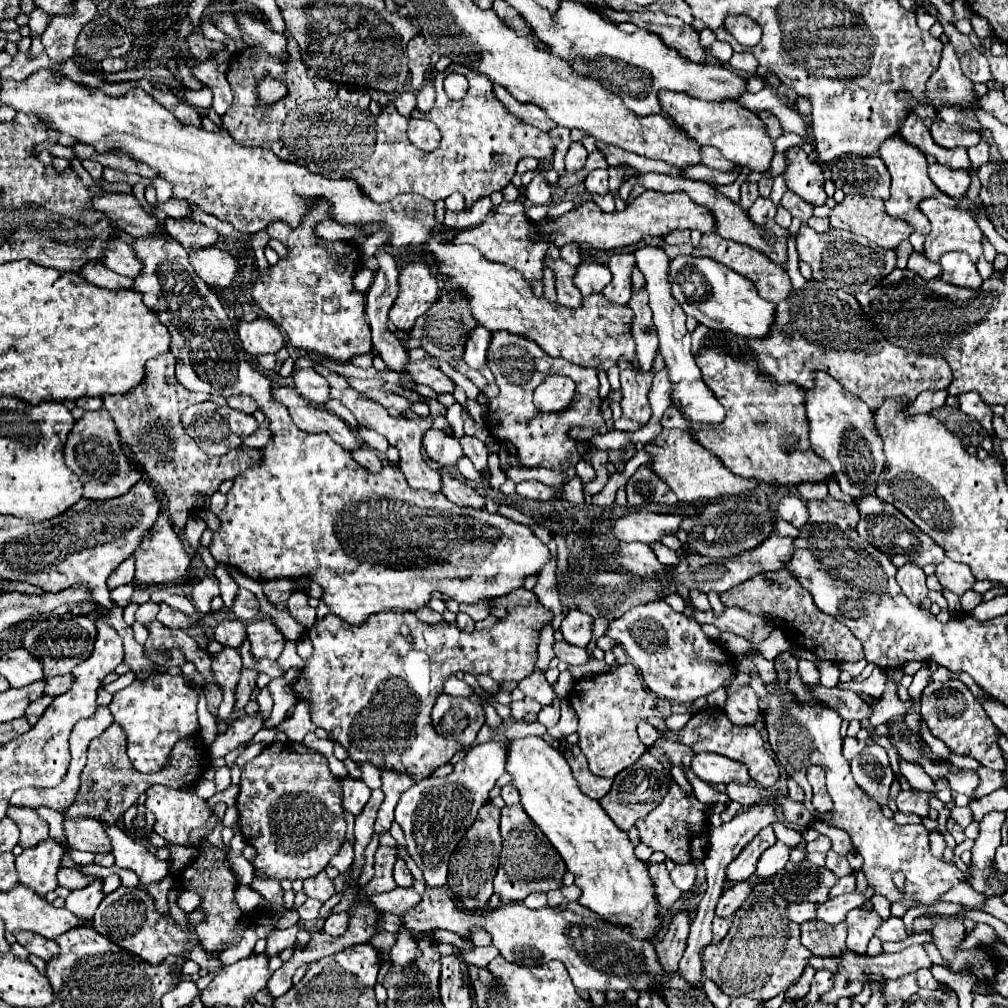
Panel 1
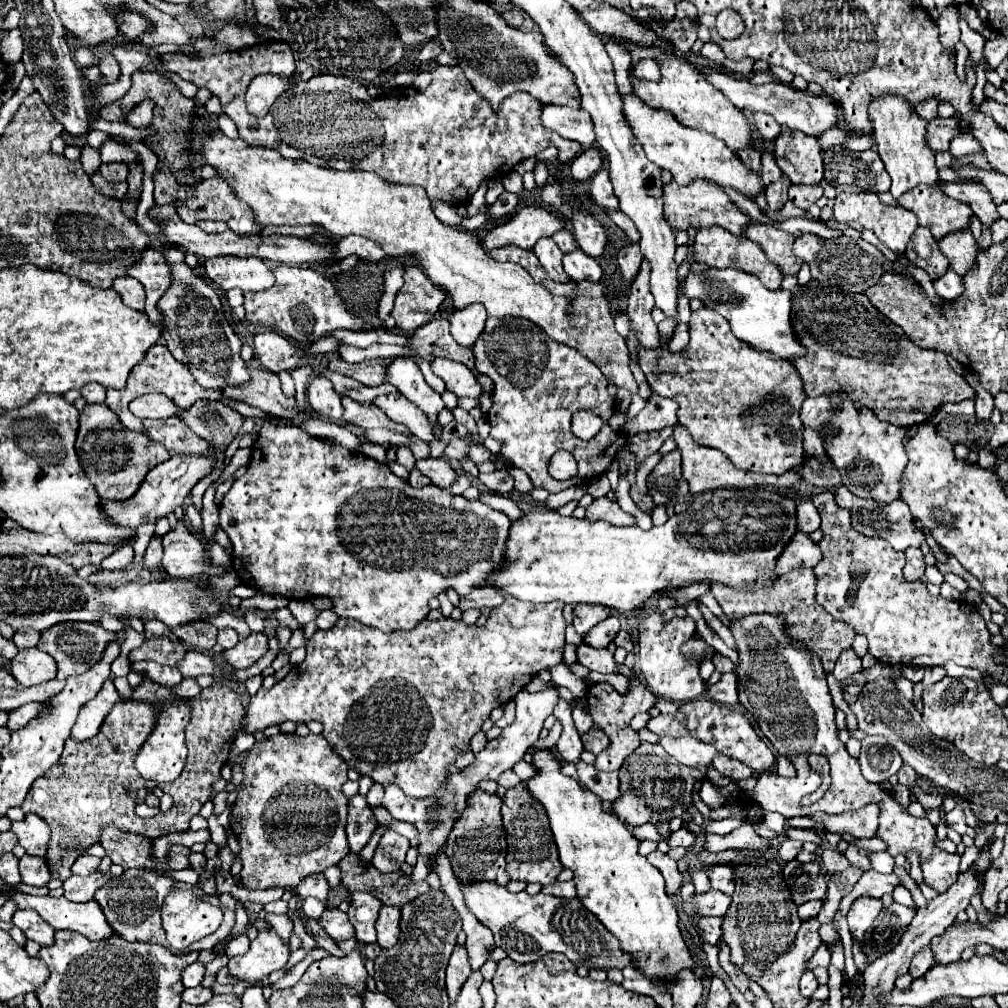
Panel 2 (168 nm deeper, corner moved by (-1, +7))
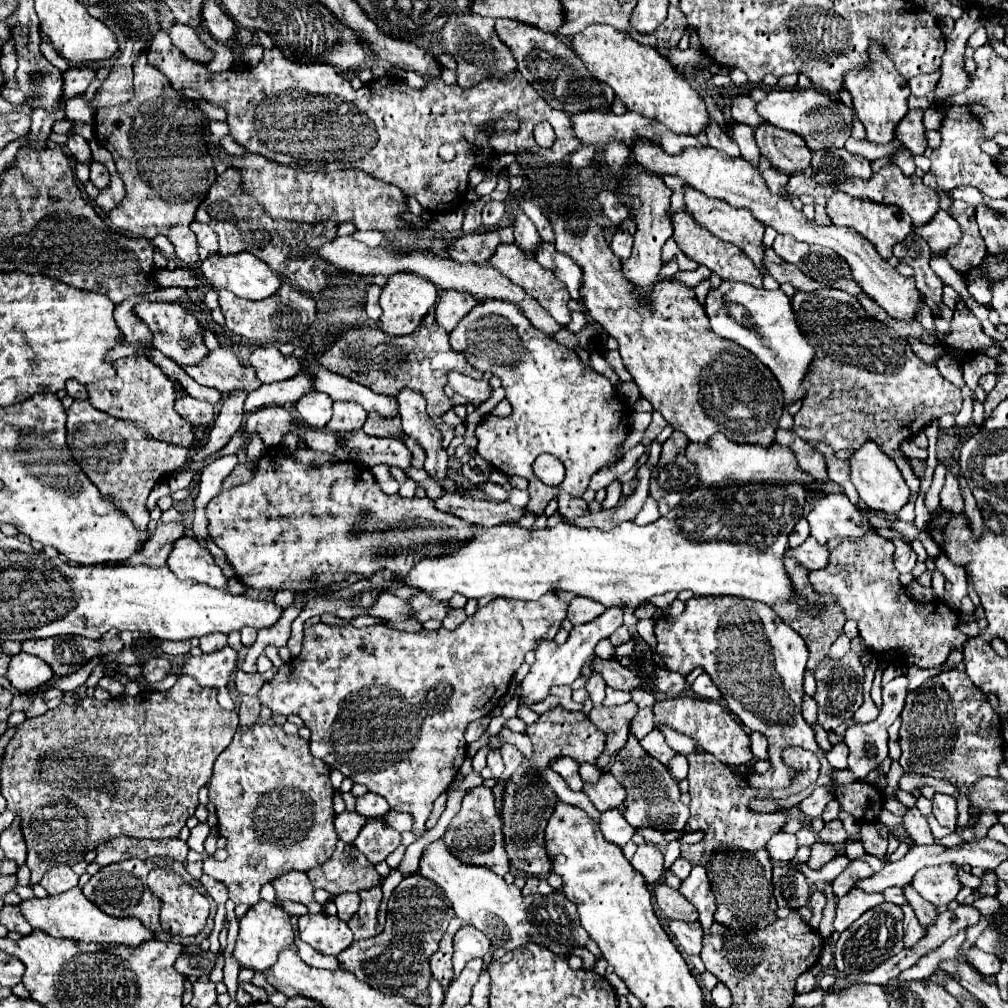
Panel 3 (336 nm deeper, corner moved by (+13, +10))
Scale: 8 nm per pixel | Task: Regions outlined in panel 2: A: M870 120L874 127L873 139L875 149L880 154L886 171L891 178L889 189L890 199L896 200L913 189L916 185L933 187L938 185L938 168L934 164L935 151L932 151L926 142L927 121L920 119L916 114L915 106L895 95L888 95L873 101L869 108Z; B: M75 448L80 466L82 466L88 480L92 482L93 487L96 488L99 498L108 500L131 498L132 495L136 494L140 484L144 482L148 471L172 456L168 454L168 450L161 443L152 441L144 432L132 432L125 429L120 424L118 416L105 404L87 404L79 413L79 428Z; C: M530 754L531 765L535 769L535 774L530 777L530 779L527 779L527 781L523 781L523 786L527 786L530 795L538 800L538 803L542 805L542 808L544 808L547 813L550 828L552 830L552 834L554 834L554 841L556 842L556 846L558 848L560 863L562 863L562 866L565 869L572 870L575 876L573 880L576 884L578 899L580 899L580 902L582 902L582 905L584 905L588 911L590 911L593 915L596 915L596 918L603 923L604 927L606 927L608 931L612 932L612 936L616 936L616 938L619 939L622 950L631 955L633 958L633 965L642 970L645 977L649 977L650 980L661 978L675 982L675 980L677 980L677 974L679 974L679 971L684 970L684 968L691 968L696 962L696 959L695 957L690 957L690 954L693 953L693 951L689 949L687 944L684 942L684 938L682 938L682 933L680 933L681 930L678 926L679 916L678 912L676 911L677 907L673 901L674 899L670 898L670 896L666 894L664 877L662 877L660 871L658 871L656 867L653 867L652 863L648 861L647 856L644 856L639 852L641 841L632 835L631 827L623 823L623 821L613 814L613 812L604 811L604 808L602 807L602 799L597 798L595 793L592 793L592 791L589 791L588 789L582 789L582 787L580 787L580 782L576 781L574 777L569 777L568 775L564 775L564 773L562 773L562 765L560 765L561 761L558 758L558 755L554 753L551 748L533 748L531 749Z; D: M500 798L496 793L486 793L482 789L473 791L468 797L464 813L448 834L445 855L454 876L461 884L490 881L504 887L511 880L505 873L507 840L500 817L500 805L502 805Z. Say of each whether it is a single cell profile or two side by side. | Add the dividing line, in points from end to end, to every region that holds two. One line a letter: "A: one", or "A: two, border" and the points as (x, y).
A: one
B: one
C: one
D: one

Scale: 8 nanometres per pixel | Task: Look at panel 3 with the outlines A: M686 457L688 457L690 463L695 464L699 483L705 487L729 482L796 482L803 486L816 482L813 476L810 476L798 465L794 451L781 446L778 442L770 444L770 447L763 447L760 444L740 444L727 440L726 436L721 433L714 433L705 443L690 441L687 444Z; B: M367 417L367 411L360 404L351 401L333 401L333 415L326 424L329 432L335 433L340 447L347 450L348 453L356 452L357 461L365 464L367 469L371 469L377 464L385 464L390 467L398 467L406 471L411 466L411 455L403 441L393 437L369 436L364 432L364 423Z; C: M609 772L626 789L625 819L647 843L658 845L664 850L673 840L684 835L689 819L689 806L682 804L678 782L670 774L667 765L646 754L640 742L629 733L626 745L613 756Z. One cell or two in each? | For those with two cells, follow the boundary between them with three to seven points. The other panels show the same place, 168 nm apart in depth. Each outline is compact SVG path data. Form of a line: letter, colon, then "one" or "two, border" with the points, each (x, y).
A: one
B: two, border (362, 429), (338, 431), (335, 433)
C: two, border (635, 829), (640, 825), (648, 825), (663, 832), (670, 829), (674, 831), (683, 830)

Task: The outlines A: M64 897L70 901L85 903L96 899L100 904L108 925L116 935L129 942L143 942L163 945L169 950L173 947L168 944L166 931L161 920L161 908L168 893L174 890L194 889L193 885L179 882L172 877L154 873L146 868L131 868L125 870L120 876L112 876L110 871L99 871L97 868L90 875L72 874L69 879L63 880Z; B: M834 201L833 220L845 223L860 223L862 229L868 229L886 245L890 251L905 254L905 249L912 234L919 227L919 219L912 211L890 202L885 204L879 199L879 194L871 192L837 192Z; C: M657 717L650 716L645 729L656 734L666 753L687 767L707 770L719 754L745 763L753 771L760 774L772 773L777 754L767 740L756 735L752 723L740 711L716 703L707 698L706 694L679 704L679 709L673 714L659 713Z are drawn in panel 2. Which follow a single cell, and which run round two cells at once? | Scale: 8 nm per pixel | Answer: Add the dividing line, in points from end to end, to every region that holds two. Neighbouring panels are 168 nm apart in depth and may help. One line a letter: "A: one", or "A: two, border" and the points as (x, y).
A: two, border (112, 878), (93, 895), (93, 898)
B: one
C: two, border (660, 738), (663, 736), (678, 737), (688, 735), (712, 745), (719, 753)

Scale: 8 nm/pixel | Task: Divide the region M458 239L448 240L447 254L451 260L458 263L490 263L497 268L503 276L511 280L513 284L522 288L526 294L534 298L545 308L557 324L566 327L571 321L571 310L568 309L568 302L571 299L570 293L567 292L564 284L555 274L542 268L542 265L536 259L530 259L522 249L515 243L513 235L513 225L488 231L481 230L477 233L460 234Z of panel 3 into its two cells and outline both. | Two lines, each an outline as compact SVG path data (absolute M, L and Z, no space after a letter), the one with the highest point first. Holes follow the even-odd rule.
M513 225L477 233L460 234L458 239L448 240L447 254L458 263L489 263L500 244L515 243Z
M516 243L497 246L496 252L491 256L489 263L494 268L497 268L503 276L506 276L508 280L511 280L513 284L522 288L526 294L538 301L540 306L552 315L557 324L566 327L568 322L571 321L571 310L568 309L568 302L571 296L567 292L566 284L554 272L547 270L547 268L542 268L542 265L536 259L530 259Z

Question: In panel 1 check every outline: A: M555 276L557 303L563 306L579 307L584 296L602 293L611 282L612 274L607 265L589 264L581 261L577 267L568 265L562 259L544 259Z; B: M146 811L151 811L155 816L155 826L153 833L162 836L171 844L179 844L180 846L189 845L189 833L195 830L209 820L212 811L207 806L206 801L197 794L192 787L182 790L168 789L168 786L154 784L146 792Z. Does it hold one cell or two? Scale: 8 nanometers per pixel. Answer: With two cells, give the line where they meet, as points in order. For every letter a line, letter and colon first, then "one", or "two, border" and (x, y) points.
A: two, border (576, 267), (571, 280), (583, 296)
B: one

